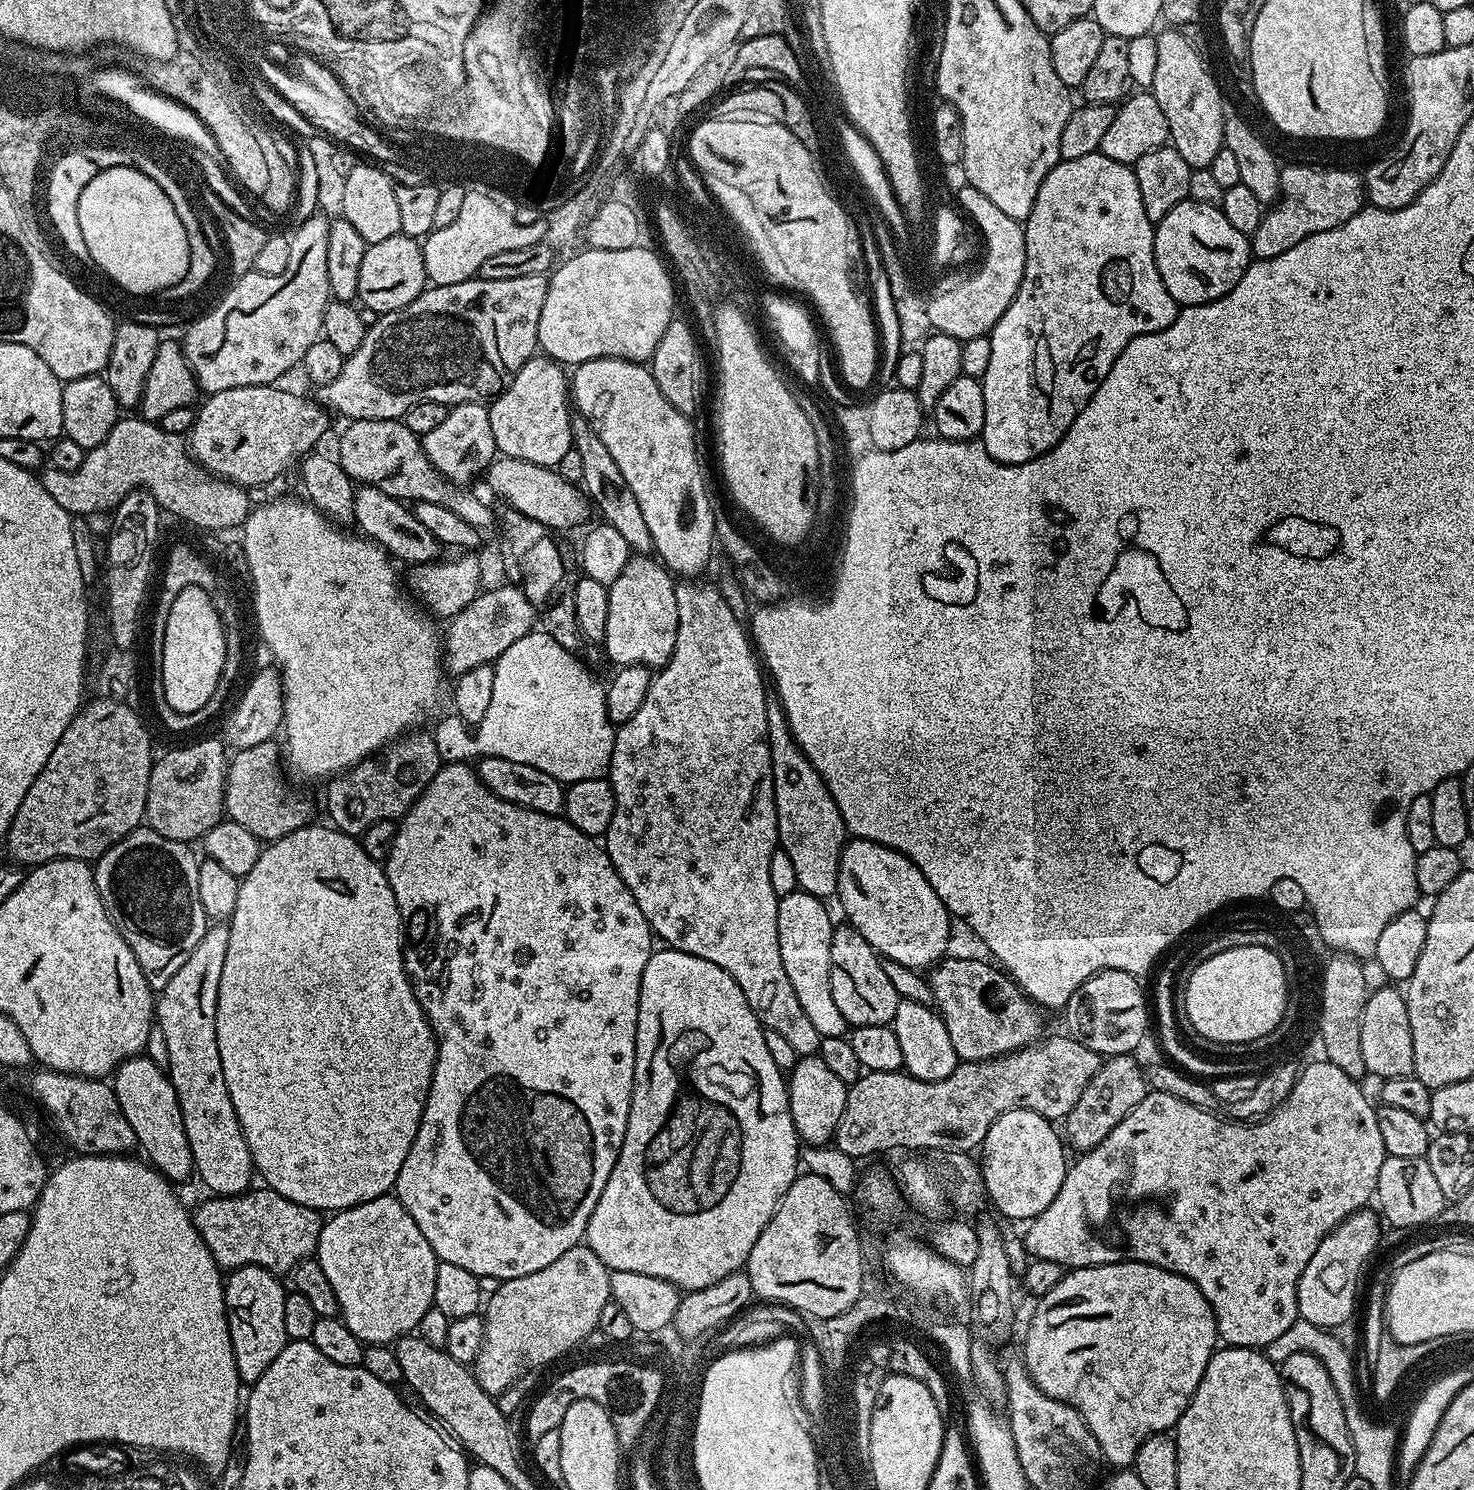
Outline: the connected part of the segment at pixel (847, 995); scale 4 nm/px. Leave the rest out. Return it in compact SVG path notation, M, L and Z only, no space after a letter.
M847 922L837 923L830 938L830 974L828 975L834 1006L852 1026L891 1025L894 1010L898 1010L901 996L886 978L883 959L872 949L870 942L858 934Z

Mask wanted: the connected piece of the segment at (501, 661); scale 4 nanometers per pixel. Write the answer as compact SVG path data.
M533 630L528 632L514 646L506 649L506 654L502 654L496 659L494 665L494 694L490 697L490 707L486 709L486 714L482 717L482 722L474 726L474 731L469 725L463 723L459 716L449 714L444 716L436 724L436 729L431 733L434 742L438 746L438 754L444 764L458 764L461 762L472 762L477 758L493 756L494 758L510 758L510 762L522 762L525 766L535 766L537 770L543 770L544 773L550 774L550 778L558 778L560 783L567 786L574 782L583 780L598 780L607 777L610 758L614 754L614 742L616 741L616 728L608 722L608 711L606 710L606 694L604 693L605 685L599 684L594 677L588 673L588 668L579 660L576 652L566 650L550 638L550 634L543 630Z

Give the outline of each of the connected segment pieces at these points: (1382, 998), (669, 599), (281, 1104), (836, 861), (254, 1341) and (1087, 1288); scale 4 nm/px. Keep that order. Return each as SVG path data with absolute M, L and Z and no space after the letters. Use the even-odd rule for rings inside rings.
M1399 987L1380 988L1367 997L1362 1010L1362 1062L1366 1062L1366 1073L1369 1077L1380 1076L1381 1081L1390 1078L1402 1078L1414 1073L1414 1042L1410 1038L1410 1018L1406 1014L1404 992Z
M636 554L628 559L626 566L622 570L622 574L618 574L618 578L613 584L608 585L608 597L610 598L610 615L606 617L606 634L602 641L602 647L608 651L610 659L616 663L616 666L626 664L642 664L649 670L659 670L667 664L668 659L672 657L674 650L674 638L678 638L678 598L676 597L676 584L674 583L673 573L669 572L659 559L653 558L648 554Z
M305 826L295 828L280 840L271 841L261 851L258 862L254 862L254 870L240 880L238 902L234 914L230 918L230 946L226 949L226 962L222 965L222 982L218 982L218 1010L216 1011L216 1037L218 1038L218 1058L222 1058L222 1074L226 1074L226 1090L230 1090L230 1102L234 1102L234 1114L238 1114L240 1129L248 1143L252 1155L253 1169L258 1173L265 1185L273 1192L282 1194L282 1198L290 1198L290 1202L298 1202L307 1208L315 1208L324 1214L335 1214L342 1208L353 1208L362 1202L370 1202L379 1196L389 1195L396 1187L398 1170L402 1170L402 1162L406 1162L406 1154L410 1154L410 1146L414 1146L414 1134L418 1134L418 1126L422 1122L422 1110L426 1106L426 1098L430 1090L430 1082L436 1065L436 1036L432 1032L430 1022L418 1002L412 989L412 982L404 968L404 950L402 943L402 925L400 911L394 898L394 890L390 890L388 875L384 872L381 861L372 860L370 854L364 852L363 843L355 836L348 836L344 832L337 832L331 826L312 828Z
M769 703L766 710L768 723L768 745L772 755L772 777L774 778L774 802L778 822L779 851L789 856L790 863L798 874L797 889L811 896L830 898L836 896L840 859L846 843L844 819L824 785L824 779L802 754L790 734L784 712L779 703Z
M242 1266L231 1269L224 1282L224 1301L228 1307L228 1325L230 1326L230 1342L234 1346L234 1362L238 1362L238 1374L245 1385L251 1386L266 1374L266 1366L282 1354L289 1339L286 1334L284 1317L284 1298L286 1288L280 1285L281 1277L277 1273L266 1270L262 1266Z
M1124 1260L1120 1264L1099 1264L1093 1268L1074 1268L1065 1271L1063 1278L1054 1286L1054 1290L1047 1292L1045 1296L1035 1301L1036 1309L1032 1312L1032 1325L1024 1332L1024 1353L1022 1359L1030 1378L1038 1386L1038 1390L1045 1392L1050 1398L1066 1402L1072 1408L1082 1414L1090 1434L1098 1438L1101 1457L1108 1460L1117 1469L1124 1470L1132 1465L1138 1454L1138 1446L1146 1442L1159 1432L1168 1432L1175 1429L1176 1423L1182 1418L1206 1366L1210 1362L1213 1352L1218 1348L1218 1337L1216 1335L1216 1315L1212 1312L1210 1302L1186 1277L1176 1272L1167 1272L1153 1264L1143 1264L1140 1260Z

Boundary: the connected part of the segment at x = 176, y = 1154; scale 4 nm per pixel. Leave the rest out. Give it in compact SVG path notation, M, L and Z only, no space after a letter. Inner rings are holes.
M147 1054L132 1056L116 1069L111 1086L116 1091L118 1106L122 1106L122 1114L126 1114L126 1122L130 1122L130 1130L134 1130L137 1145L141 1149L144 1147L143 1155L147 1163L161 1172L169 1182L184 1180L188 1175L191 1177L194 1169L190 1142L186 1142L178 1094L167 1071L154 1066Z

